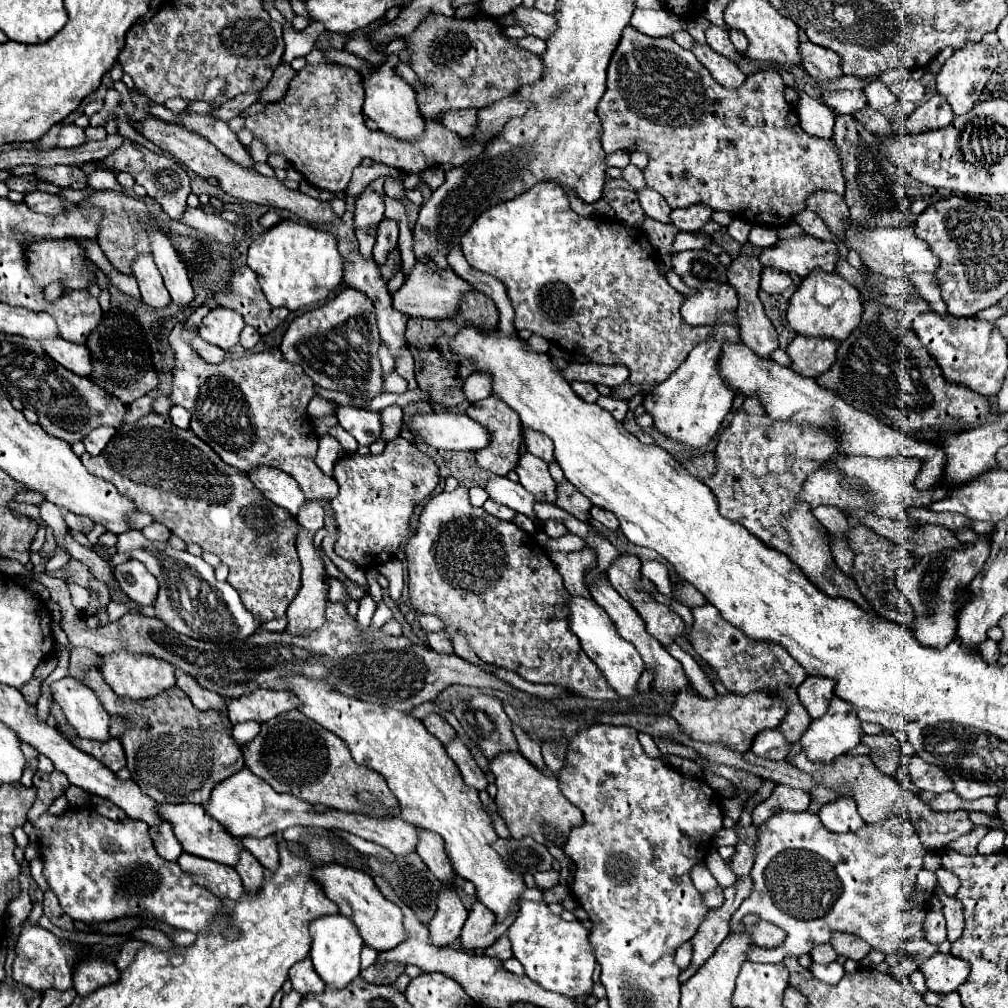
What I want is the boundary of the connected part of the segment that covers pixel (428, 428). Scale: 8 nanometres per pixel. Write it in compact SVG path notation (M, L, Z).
M422 413L408 421L408 429L428 445L444 451L478 451L488 447L492 431L464 413Z

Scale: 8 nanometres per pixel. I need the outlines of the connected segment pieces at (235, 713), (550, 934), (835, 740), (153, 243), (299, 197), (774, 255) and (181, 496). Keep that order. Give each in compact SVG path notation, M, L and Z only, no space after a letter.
M258 689L252 691L250 695L226 699L226 705L228 705L228 717L234 725L244 721L264 723L284 711L296 709L296 703L288 699L288 693L272 691L272 689Z
M522 901L518 913L518 919L508 929L508 937L512 941L514 957L524 965L526 975L540 987L574 999L590 993L596 957L588 929L580 921L568 923L560 915L554 915L546 903Z
M832 697L824 717L812 721L812 727L800 739L802 751L812 763L830 763L860 743L862 729L854 707Z
M146 225L148 239L150 239L150 251L154 255L154 261L164 277L166 289L170 291L170 297L180 305L190 305L194 299L194 291L186 273L184 263L180 261L176 249L172 247L170 237L156 225Z
M148 117L144 123L138 123L138 129L144 133L144 137L148 141L152 141L162 151L168 151L170 155L180 159L196 175L200 175L204 179L216 177L220 181L220 187L232 197L238 197L238 199L244 199L244 201L250 201L250 203L288 209L290 213L294 213L294 215L298 215L298 217L302 217L310 223L334 223L334 221L340 219L332 211L330 203L318 201L318 199L314 199L310 195L304 195L300 191L290 191L290 189L284 187L282 181L278 181L274 177L264 177L264 175L252 173L252 171L240 167L238 163L232 163L230 159L224 159L224 155L216 147L212 147L212 143L208 143L202 135L196 135L194 131L184 131L184 127L168 127L166 123L160 123L160 119L152 119L152 117Z
M810 235L792 241L778 241L774 247L764 249L760 255L762 267L796 273L798 277L806 277L812 269L820 267L826 271L834 271L836 263L836 243L820 241Z
M150 413L132 425L120 427L100 455L84 453L80 459L92 475L108 479L124 497L132 499L138 511L150 513L154 521L166 525L186 543L198 543L204 551L216 553L220 561L230 567L228 583L240 593L244 605L254 615L260 615L264 621L286 615L288 605L298 595L302 571L296 553L296 519L286 509L268 501L244 471L224 463L220 455L190 429L178 429L168 415Z

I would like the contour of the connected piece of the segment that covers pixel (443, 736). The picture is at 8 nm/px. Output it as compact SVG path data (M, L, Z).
M430 713L426 719L422 719L422 725L432 733L436 735L442 743L448 741L448 735L454 735L456 731L446 723L446 719L442 719L438 713Z

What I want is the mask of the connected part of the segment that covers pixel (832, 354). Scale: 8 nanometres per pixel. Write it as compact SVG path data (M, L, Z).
M796 335L796 339L788 345L786 353L792 359L792 369L804 377L818 377L828 371L836 359L838 341L826 337L804 337Z

